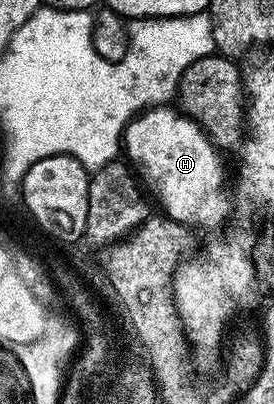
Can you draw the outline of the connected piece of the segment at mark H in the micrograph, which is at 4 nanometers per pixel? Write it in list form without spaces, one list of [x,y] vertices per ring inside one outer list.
[[[154,107],[138,113],[133,122],[125,128],[123,153],[136,166],[139,173],[141,168],[140,176],[148,192],[154,198],[157,196],[161,200],[160,208],[167,218],[180,221],[190,227],[202,225],[205,229],[213,229],[228,219],[229,193],[225,190],[225,165],[221,162],[222,154],[209,140],[209,136],[184,113],[173,107]]]

